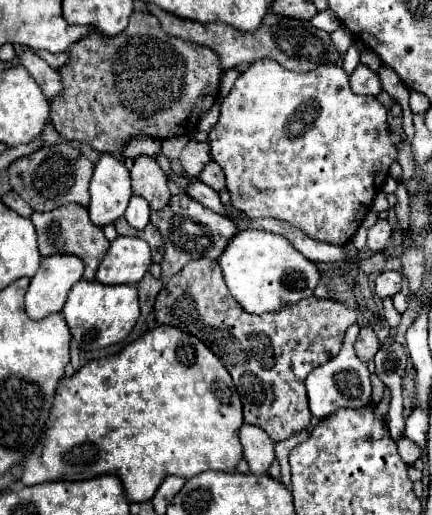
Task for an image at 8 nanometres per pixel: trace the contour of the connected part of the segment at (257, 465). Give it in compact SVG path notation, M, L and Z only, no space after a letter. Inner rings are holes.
M244 424L240 428L240 442L244 448L244 458L250 464L252 474L266 474L274 460L274 442L272 438L256 426Z

